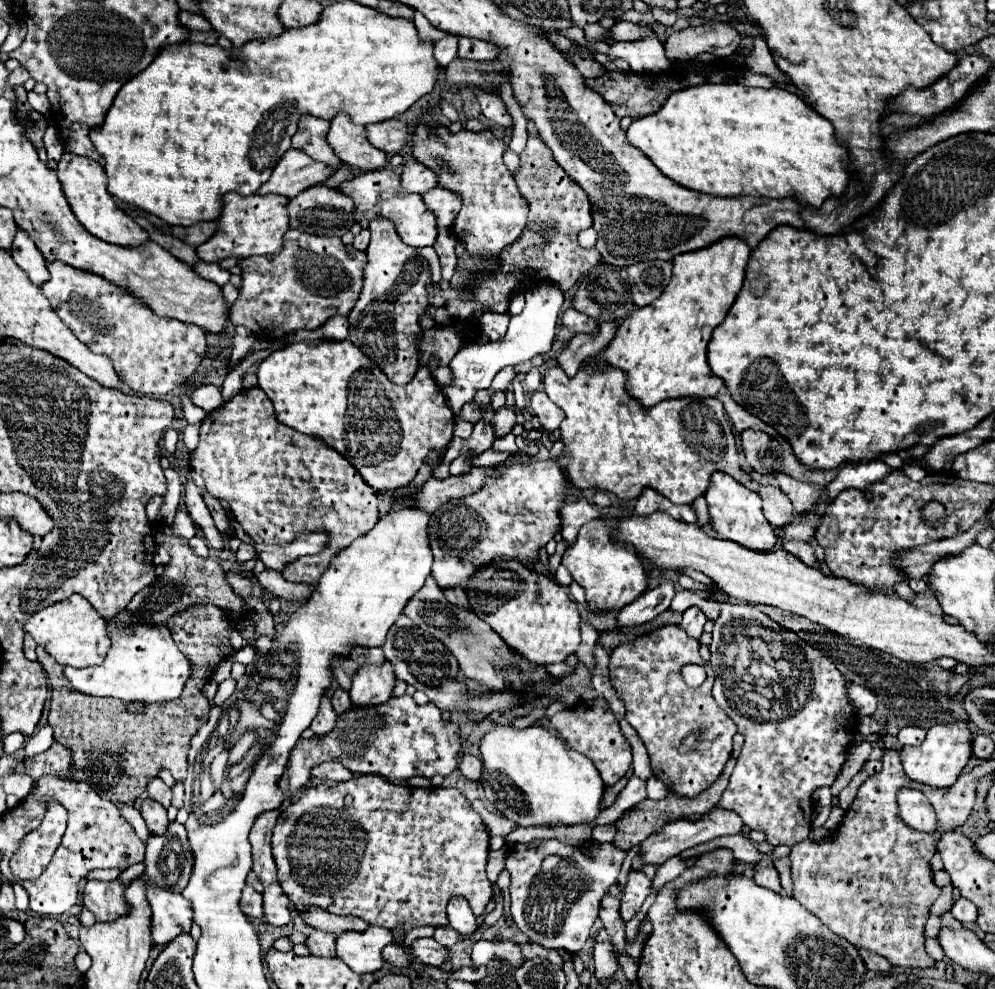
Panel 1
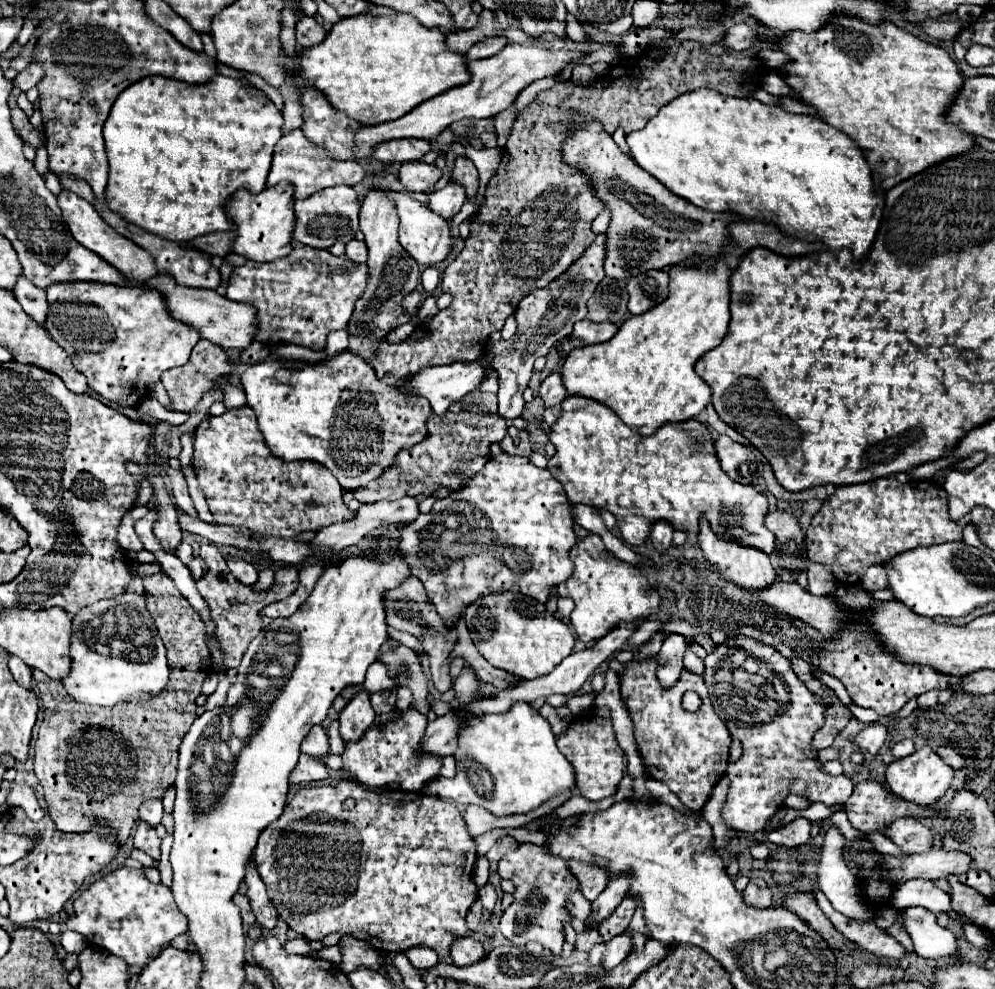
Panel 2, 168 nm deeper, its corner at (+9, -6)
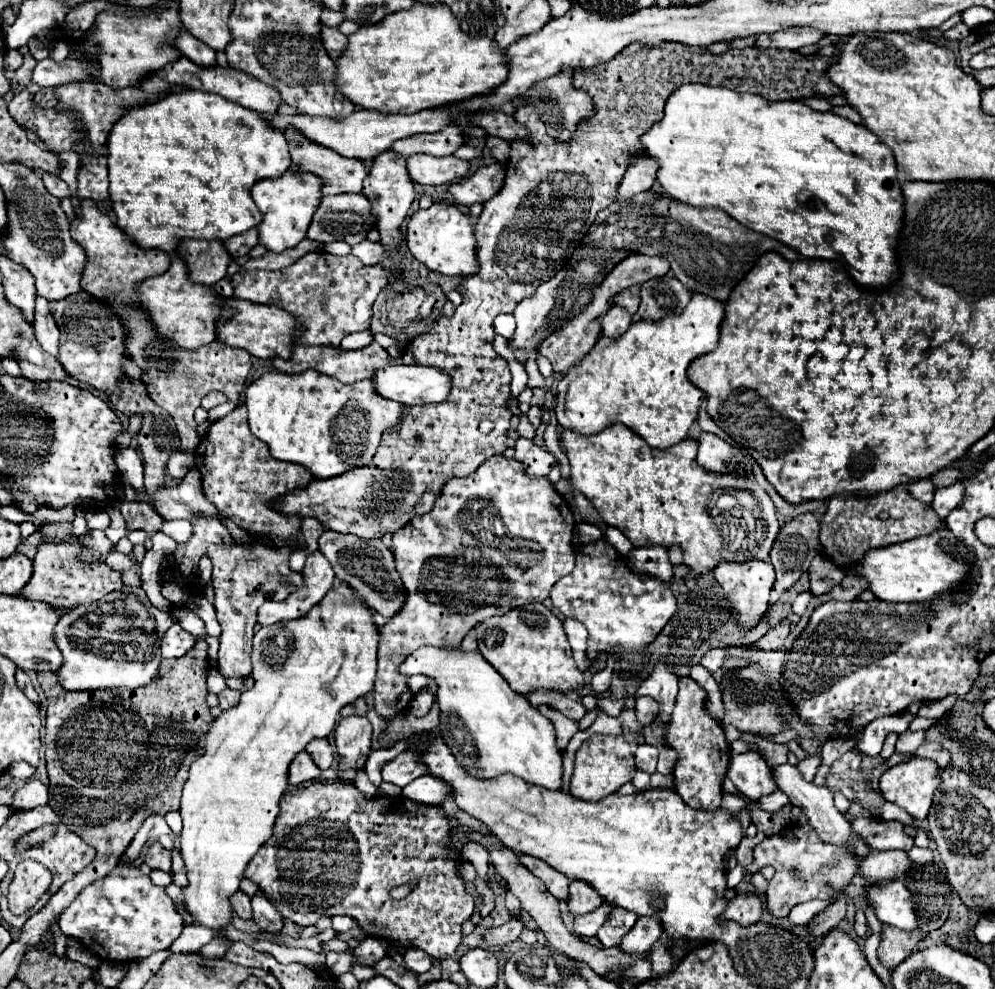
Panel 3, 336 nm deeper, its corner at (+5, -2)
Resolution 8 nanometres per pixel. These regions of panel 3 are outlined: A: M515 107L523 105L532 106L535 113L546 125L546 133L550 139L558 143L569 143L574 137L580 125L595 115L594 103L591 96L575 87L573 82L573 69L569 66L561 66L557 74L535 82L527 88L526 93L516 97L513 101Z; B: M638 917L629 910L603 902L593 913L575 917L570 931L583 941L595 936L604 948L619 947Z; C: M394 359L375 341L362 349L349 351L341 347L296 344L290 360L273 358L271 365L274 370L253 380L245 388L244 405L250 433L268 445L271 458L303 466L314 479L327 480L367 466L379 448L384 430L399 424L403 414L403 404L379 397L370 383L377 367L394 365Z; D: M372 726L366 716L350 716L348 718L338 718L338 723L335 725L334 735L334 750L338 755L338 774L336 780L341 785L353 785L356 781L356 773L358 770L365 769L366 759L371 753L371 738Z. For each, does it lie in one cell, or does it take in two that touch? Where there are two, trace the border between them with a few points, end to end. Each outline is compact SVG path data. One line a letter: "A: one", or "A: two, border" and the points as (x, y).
A: one
B: two, border (614, 906), (607, 914), (605, 921), (597, 929), (595, 936)
C: two, border (274, 370), (299, 373), (315, 369), (349, 384), (362, 378), (369, 379)
D: one

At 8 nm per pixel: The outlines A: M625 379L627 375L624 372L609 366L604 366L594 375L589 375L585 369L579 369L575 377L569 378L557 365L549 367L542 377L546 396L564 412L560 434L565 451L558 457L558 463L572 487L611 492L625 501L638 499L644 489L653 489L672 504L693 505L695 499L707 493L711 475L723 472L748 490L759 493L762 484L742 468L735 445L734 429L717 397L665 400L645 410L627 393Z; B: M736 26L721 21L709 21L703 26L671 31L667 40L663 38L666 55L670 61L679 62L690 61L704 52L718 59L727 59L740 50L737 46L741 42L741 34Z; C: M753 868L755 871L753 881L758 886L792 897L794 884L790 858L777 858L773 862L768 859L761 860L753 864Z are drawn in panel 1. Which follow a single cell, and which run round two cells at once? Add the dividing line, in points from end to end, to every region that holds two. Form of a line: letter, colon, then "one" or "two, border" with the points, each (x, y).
A: one
B: one
C: two, border (772, 862), (779, 877), (782, 893)

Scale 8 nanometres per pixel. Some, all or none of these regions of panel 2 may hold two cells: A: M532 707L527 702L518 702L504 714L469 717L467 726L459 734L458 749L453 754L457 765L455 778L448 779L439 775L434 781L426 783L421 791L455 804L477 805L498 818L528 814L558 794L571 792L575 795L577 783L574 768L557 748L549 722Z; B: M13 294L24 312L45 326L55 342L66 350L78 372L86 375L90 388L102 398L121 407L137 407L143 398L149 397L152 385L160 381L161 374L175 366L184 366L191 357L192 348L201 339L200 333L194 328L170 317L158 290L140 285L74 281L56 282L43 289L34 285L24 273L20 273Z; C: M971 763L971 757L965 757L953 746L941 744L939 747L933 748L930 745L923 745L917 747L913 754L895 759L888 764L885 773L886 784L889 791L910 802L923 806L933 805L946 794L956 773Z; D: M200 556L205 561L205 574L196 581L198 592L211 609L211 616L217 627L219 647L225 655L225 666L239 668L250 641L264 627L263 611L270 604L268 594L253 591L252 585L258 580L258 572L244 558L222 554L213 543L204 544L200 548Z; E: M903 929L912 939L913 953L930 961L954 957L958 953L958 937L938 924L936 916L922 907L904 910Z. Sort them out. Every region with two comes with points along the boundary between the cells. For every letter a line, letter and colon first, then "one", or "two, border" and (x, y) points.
A: one
B: two, border (45, 289), (48, 309), (43, 324)
C: two, border (936, 748), (936, 752), (957, 772)
D: two, border (223, 554), (222, 556), (227, 568), (239, 580), (251, 587)
E: one

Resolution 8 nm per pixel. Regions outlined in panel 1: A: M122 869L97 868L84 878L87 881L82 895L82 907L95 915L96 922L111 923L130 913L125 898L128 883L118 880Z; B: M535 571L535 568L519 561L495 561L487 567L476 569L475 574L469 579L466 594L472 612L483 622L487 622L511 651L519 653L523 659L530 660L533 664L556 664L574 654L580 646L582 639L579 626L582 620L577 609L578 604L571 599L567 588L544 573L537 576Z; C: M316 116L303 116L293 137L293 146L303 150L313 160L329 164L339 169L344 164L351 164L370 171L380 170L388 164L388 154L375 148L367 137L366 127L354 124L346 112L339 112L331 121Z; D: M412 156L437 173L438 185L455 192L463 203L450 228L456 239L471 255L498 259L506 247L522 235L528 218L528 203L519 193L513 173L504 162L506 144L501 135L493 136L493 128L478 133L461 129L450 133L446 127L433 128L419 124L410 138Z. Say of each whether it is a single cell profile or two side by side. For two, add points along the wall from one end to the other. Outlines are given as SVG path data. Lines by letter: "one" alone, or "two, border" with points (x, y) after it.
A: two, border (117, 879), (105, 881), (90, 878), (88, 880)
B: one
C: two, border (330, 121), (325, 138), (332, 151), (344, 163)
D: one

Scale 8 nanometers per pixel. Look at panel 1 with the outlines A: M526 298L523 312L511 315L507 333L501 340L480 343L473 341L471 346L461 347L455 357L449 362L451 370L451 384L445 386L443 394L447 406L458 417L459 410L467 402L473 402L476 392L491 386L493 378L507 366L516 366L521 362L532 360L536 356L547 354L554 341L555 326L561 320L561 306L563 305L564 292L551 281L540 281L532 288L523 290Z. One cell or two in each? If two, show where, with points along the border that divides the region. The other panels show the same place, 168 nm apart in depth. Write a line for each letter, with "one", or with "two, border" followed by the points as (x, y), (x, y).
A: one

